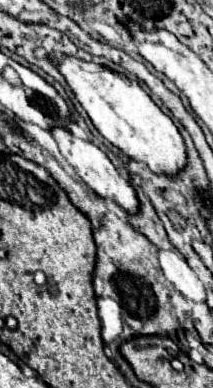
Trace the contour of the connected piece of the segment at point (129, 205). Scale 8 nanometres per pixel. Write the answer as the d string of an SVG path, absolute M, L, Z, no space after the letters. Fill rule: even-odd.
M55 126L55 128L51 128L49 132L51 132L51 136L55 138L55 142L59 144L59 150L61 150L65 162L79 174L79 178L81 178L93 192L97 192L97 194L103 196L105 200L113 200L115 204L119 204L119 206L121 206L123 210L127 210L127 212L135 212L135 210L137 210L139 202L137 202L135 190L129 186L127 180L123 180L123 176L121 176L119 170L111 164L111 160L107 158L107 154L105 154L103 150L99 150L99 148L97 148L93 142L89 142L89 140L75 138L75 136L73 136L69 130L65 130L65 128Z

